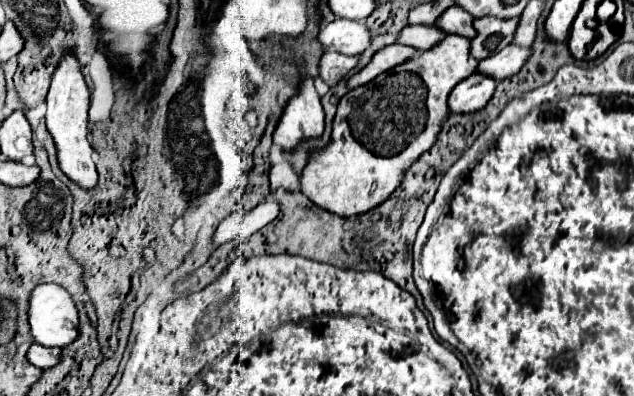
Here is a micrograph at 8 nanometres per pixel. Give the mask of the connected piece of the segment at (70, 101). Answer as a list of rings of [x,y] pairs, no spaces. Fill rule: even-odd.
[[[64,56],[52,74],[52,84],[46,96],[46,128],[56,146],[56,158],[60,170],[82,190],[96,186],[96,166],[92,160],[94,148],[88,140],[88,86],[80,74],[80,64],[74,56]]]

